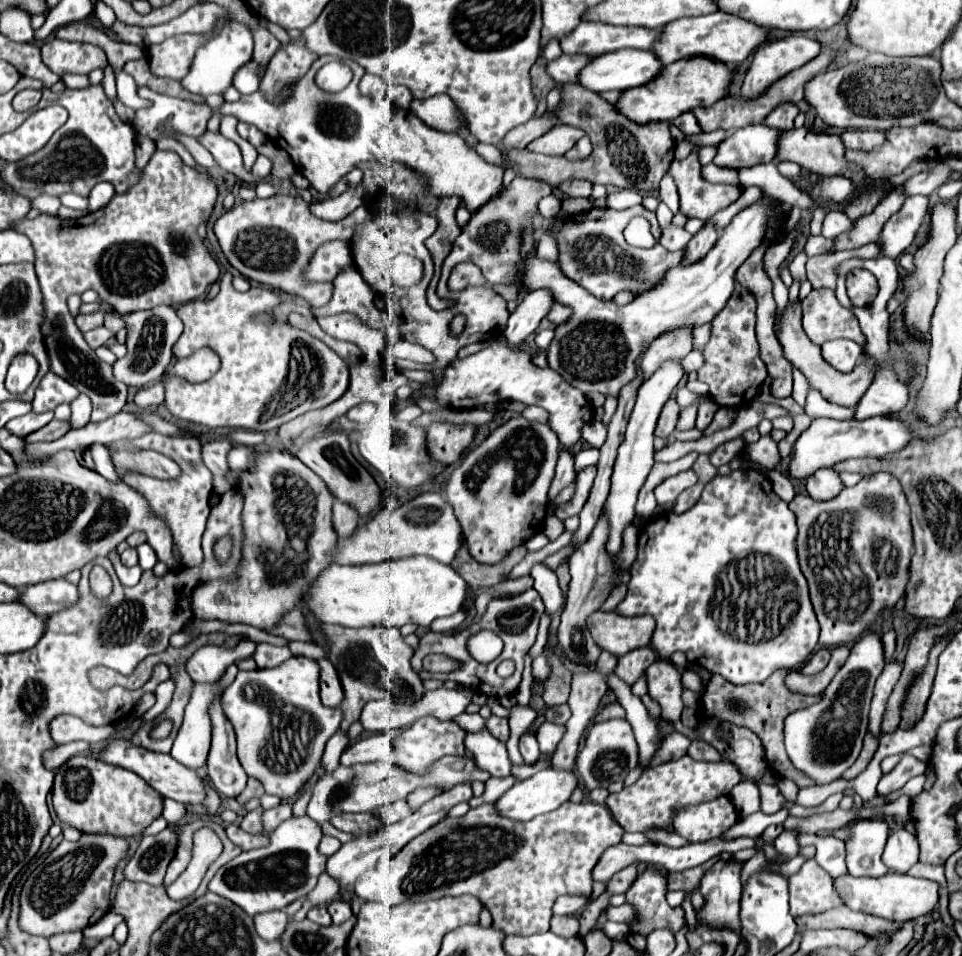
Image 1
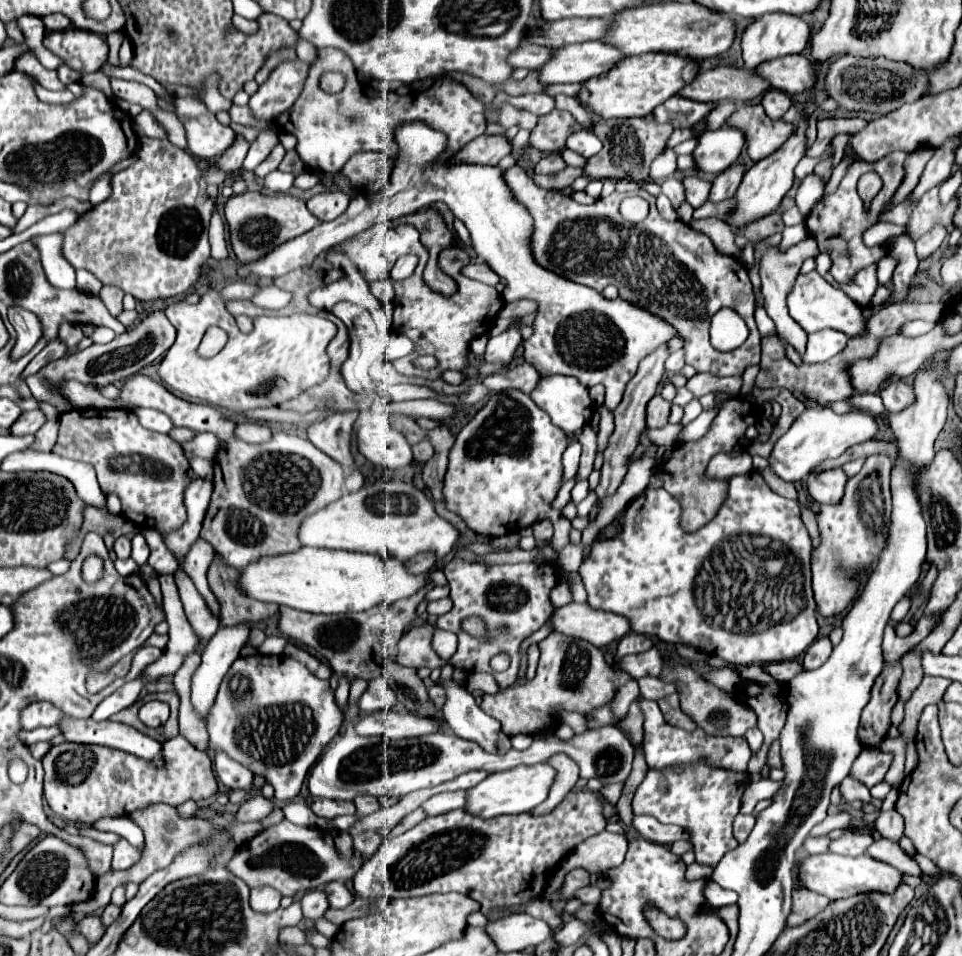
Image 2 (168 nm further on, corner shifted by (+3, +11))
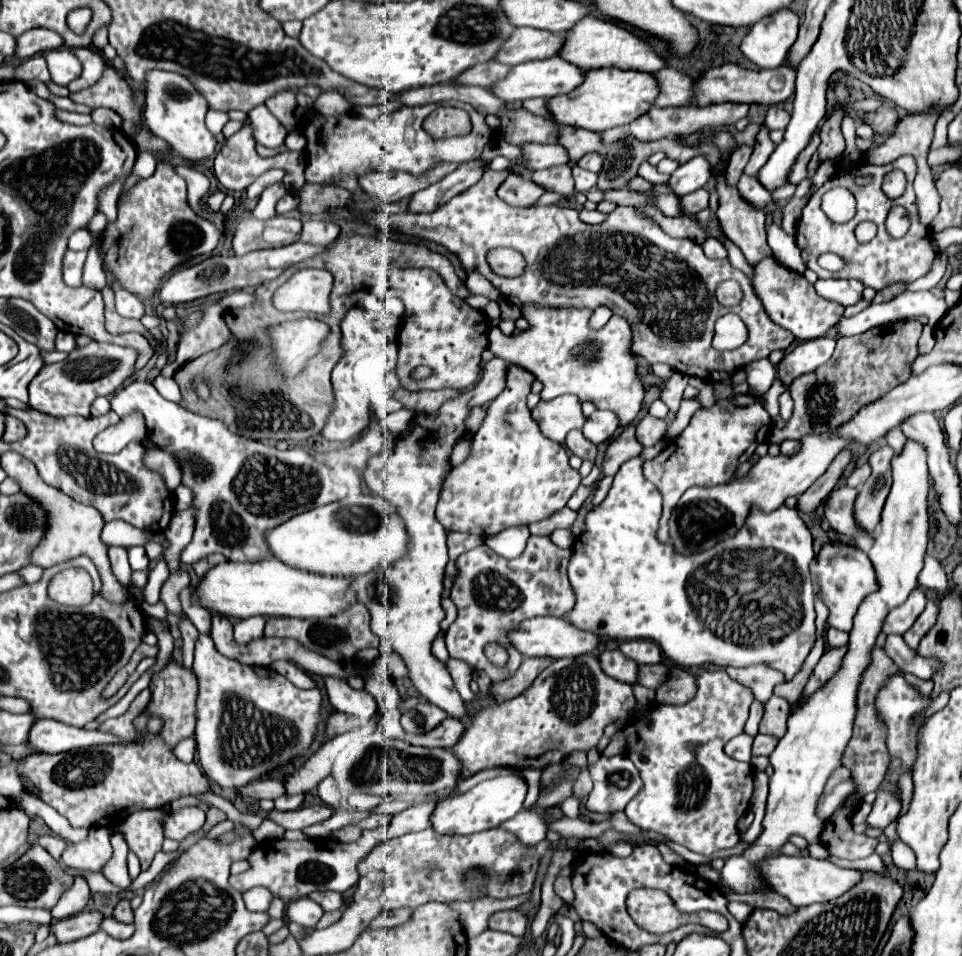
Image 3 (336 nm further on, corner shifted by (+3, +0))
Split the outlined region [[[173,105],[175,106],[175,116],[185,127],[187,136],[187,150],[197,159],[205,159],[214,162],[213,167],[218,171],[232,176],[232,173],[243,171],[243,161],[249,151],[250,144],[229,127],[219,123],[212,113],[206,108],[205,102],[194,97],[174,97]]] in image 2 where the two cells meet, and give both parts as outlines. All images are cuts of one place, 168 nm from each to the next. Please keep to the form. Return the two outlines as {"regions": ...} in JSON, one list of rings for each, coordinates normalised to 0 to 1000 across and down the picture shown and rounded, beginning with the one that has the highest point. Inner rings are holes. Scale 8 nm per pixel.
{"regions":[[[[181,101],[182,121],[192,133],[194,157],[205,166],[225,169],[246,146],[246,139],[228,129],[214,113],[213,107],[202,101]]],[[[246,142],[243,152],[236,156],[228,166],[221,171],[221,175],[226,175],[227,179],[241,184],[241,181],[253,179],[253,168],[259,158],[260,151],[252,143]]]]}

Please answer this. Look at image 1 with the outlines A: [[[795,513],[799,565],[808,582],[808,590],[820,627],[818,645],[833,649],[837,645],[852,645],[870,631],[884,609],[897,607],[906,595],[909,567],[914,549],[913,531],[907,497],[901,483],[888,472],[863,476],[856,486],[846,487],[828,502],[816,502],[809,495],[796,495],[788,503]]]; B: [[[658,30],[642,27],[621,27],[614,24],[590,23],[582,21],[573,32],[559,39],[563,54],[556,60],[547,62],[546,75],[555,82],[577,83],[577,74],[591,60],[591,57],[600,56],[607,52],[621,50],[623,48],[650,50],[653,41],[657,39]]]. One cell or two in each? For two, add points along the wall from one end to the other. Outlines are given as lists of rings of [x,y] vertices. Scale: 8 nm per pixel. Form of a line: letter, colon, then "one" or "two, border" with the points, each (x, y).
A: one
B: two, border (563, 53), (570, 54), (575, 52), (590, 57)

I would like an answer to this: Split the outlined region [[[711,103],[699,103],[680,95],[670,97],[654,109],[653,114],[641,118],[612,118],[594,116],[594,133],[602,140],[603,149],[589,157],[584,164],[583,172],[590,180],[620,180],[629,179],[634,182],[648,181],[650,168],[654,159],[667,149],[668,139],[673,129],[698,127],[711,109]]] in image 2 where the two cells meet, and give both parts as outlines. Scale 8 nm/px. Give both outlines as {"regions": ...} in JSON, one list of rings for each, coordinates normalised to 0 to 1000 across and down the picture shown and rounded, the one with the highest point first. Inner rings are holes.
{"regions":[[[[702,99],[684,110],[679,120],[685,130],[696,130],[700,135],[726,133],[727,128],[733,126],[741,111],[739,108],[727,108]]],[[[679,119],[654,124],[617,121],[616,130],[617,139],[626,146],[627,156],[612,164],[607,172],[606,180],[613,188],[674,189],[680,166],[693,156],[694,145],[700,138],[696,130],[685,130]]]]}

